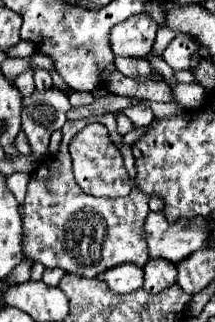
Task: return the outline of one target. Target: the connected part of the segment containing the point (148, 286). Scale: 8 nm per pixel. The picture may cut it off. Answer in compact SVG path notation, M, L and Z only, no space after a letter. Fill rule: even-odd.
M150 259L144 265L144 289L148 293L160 293L176 283L176 264L166 259Z

